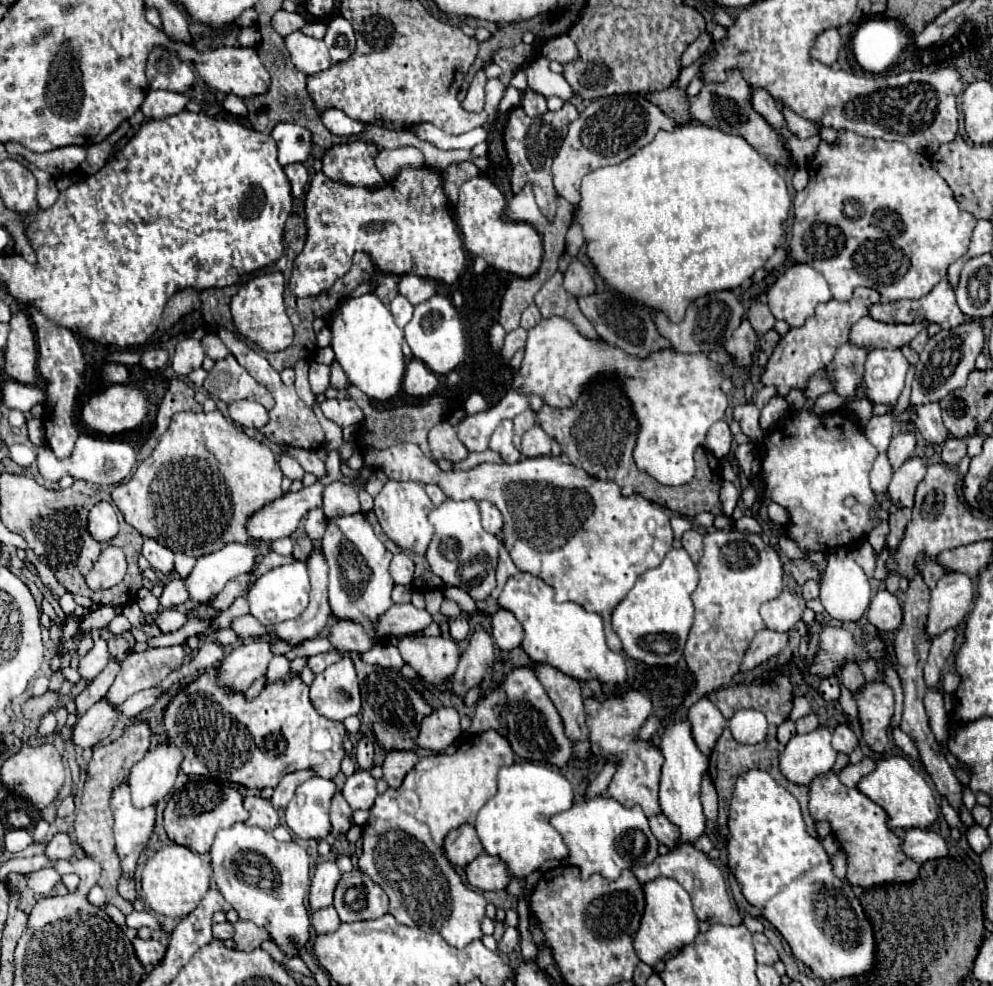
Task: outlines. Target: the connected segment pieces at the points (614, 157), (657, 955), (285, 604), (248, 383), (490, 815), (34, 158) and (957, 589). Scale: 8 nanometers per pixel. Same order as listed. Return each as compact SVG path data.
M625 93L591 101L591 105L579 115L579 119L569 125L569 133L559 149L559 155L553 161L555 191L569 203L579 205L579 183L589 171L617 165L629 159L637 149L651 143L659 129L673 131L673 127L673 119L669 119L665 113L659 113L659 107L651 105L643 95Z
M657 877L653 881L647 881L643 883L643 893L645 893L645 911L639 931L635 935L635 951L643 963L653 967L659 959L665 957L665 953L693 943L695 935L699 933L697 927L699 921L693 913L689 893L675 879Z
M303 561L291 563L291 565L281 565L271 569L269 573L261 575L255 579L253 585L247 587L247 603L249 603L249 613L265 627L283 623L287 619L299 617L309 603L309 575L307 575L307 565Z
M227 355L221 361L215 361L215 367L209 371L203 389L213 397L225 403L249 399L261 403L265 409L275 405L273 395L267 387L259 385L239 363L233 355Z
M523 761L499 769L499 791L479 811L475 829L485 853L499 857L515 877L539 871L549 859L563 859L567 847L545 817L567 811L573 803L573 787L561 771L549 763Z
M9 141L7 145L7 153L13 155L23 155L27 161L31 161L33 165L37 165L39 169L47 171L49 175L53 175L55 179L69 175L71 171L75 171L87 157L87 149L79 147L79 145L69 145L69 147L59 147L55 151L47 151L47 153L35 153L29 151L27 147L23 147L21 143L13 143Z
M949 573L931 591L925 633L933 641L949 627L957 627L973 607L973 581L963 573Z

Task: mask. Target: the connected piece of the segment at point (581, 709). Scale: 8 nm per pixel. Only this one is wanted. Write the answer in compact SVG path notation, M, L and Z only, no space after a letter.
M535 663L535 675L557 707L567 735L575 741L575 755L589 755L589 729L585 725L585 705L581 697L579 681L563 675L547 663Z

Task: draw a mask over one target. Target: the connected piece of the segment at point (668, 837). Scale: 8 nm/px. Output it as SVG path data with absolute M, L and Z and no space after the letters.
M655 815L655 817L649 819L649 823L651 823L651 831L653 831L653 835L655 835L657 841L663 843L665 847L675 849L675 847L681 843L681 841L679 841L679 839L681 839L679 827L673 825L665 815Z

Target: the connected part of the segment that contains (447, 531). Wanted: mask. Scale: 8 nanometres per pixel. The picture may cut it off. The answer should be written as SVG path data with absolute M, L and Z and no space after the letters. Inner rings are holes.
M445 499L439 507L435 507L429 513L429 521L435 527L433 541L429 543L427 553L425 553L431 571L435 575L439 575L447 585L465 589L477 601L483 601L485 597L489 597L491 591L495 589L495 567L497 567L499 539L481 527L481 515L479 515L477 501L473 501L473 499L467 499L467 501ZM481 555L485 557L485 573L459 573L463 567L473 565Z

